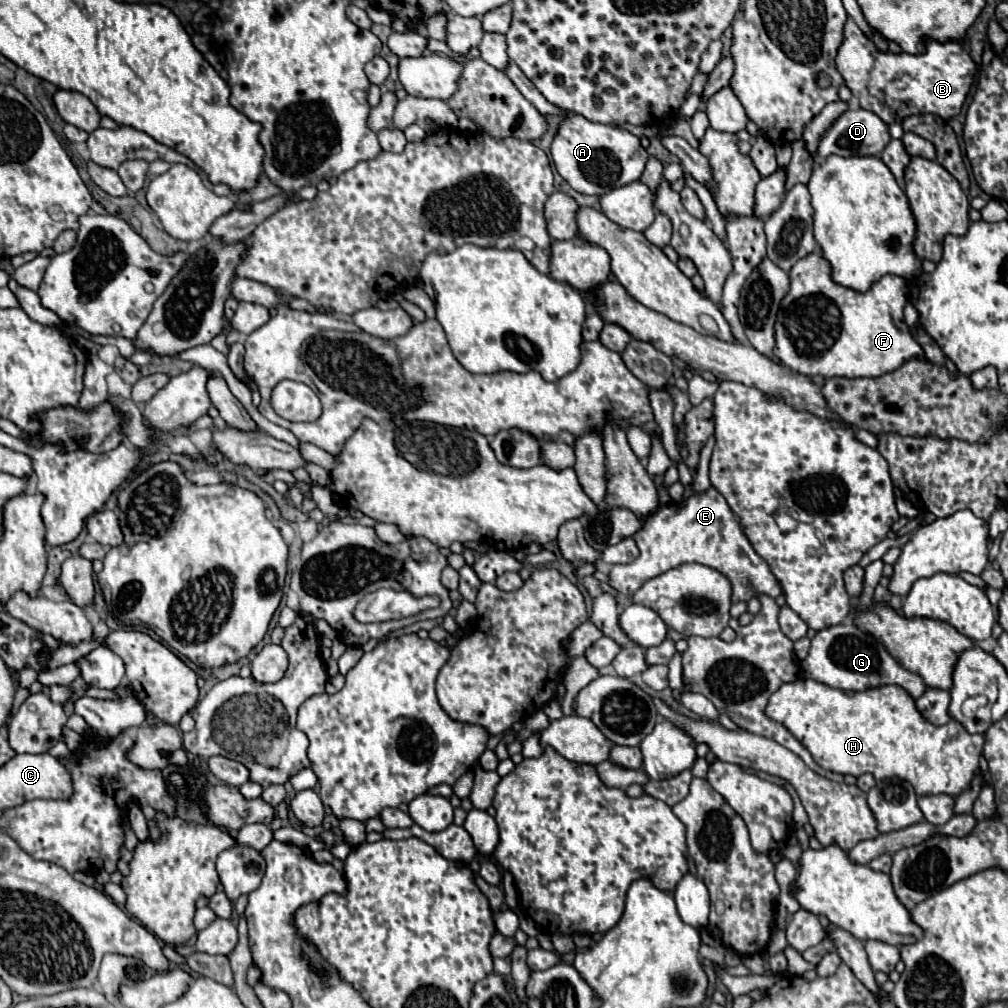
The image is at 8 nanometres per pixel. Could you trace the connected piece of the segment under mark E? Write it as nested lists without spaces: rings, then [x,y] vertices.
[[[714,487],[702,495],[692,495],[684,503],[660,507],[644,519],[644,527],[638,535],[634,535],[634,541],[640,549],[638,559],[626,565],[614,565],[610,571],[610,585],[630,597],[646,581],[684,563],[700,563],[728,577],[732,583],[732,603],[748,601],[756,595],[756,591],[770,597],[778,597],[782,593],[782,587],[772,575],[768,563],[752,549],[726,499],[718,495]]]

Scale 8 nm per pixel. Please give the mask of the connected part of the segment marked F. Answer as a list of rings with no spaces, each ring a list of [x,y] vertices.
[[[810,253],[800,259],[790,269],[790,291],[780,303],[780,311],[774,325],[774,355],[792,371],[814,377],[822,375],[832,377],[882,377],[896,371],[908,359],[924,359],[920,343],[910,335],[908,325],[904,323],[904,305],[906,305],[906,281],[898,275],[884,275],[878,279],[864,295],[838,287],[830,279],[830,265],[822,259],[820,253]]]

